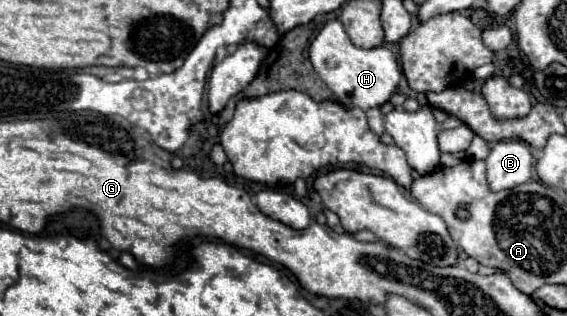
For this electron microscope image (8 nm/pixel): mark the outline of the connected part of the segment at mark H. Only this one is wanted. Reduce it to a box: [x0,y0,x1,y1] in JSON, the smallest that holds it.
[309,20,401,110]

